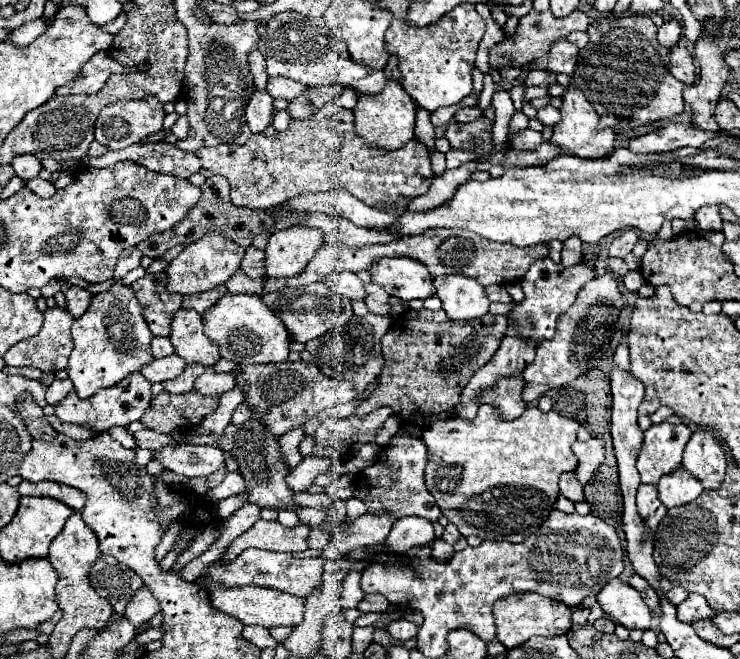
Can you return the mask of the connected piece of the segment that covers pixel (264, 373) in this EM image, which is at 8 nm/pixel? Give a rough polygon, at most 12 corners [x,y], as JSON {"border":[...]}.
{"border":[[312,362],[238,366],[252,418],[274,436],[356,398]]}

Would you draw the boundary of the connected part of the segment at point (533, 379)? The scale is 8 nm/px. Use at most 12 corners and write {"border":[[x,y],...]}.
{"border":[[616,274],[580,288],[522,372],[610,438]]}

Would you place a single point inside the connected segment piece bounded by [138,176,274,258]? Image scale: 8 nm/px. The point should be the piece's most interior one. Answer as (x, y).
(214, 212)

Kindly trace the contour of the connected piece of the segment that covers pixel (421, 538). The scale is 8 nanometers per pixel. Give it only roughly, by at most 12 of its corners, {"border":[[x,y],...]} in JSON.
{"border":[[418,516],[398,520],[386,546],[402,554],[434,540],[432,523]]}

